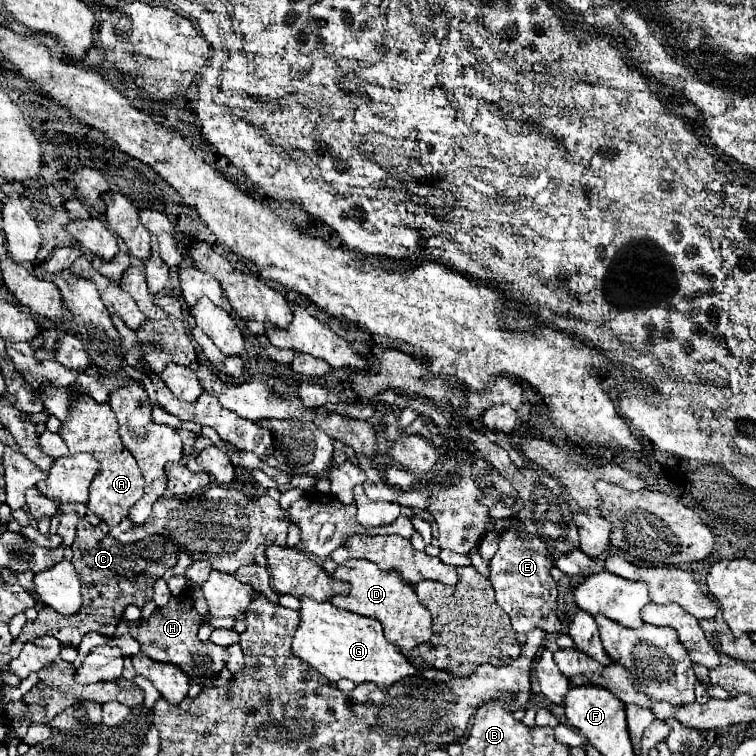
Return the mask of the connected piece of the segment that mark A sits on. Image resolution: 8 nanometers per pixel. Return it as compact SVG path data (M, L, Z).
M78 395L78 399L68 409L68 419L62 423L58 435L68 445L70 455L90 453L100 461L102 471L96 475L96 479L90 485L90 503L88 503L88 507L102 521L106 521L110 527L118 525L124 517L128 517L130 507L142 497L144 479L142 479L140 467L136 465L134 455L124 447L124 443L118 435L118 423L116 423L114 411L108 405L108 401L98 403L90 395Z

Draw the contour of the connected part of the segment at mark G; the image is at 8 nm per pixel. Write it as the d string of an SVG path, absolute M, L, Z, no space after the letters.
M302 599L300 603L302 621L292 639L292 649L304 663L312 665L330 683L350 679L360 685L370 681L380 689L388 689L396 681L416 673L416 667L408 661L408 657L390 641L386 641L380 621L336 609L330 601L318 603L312 599Z

